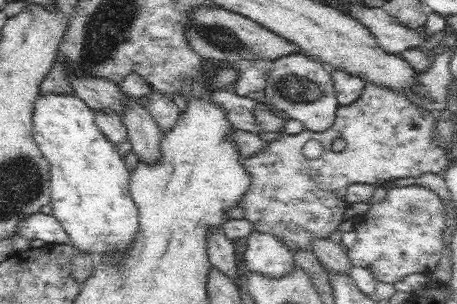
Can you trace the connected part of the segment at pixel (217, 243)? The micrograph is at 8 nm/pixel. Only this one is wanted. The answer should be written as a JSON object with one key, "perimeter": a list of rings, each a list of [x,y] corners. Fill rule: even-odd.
{"perimeter":[[[214,227],[208,231],[208,259],[216,269],[227,275],[232,281],[238,282],[240,275],[238,269],[239,261],[236,261],[235,244],[228,239],[219,227]]]}

